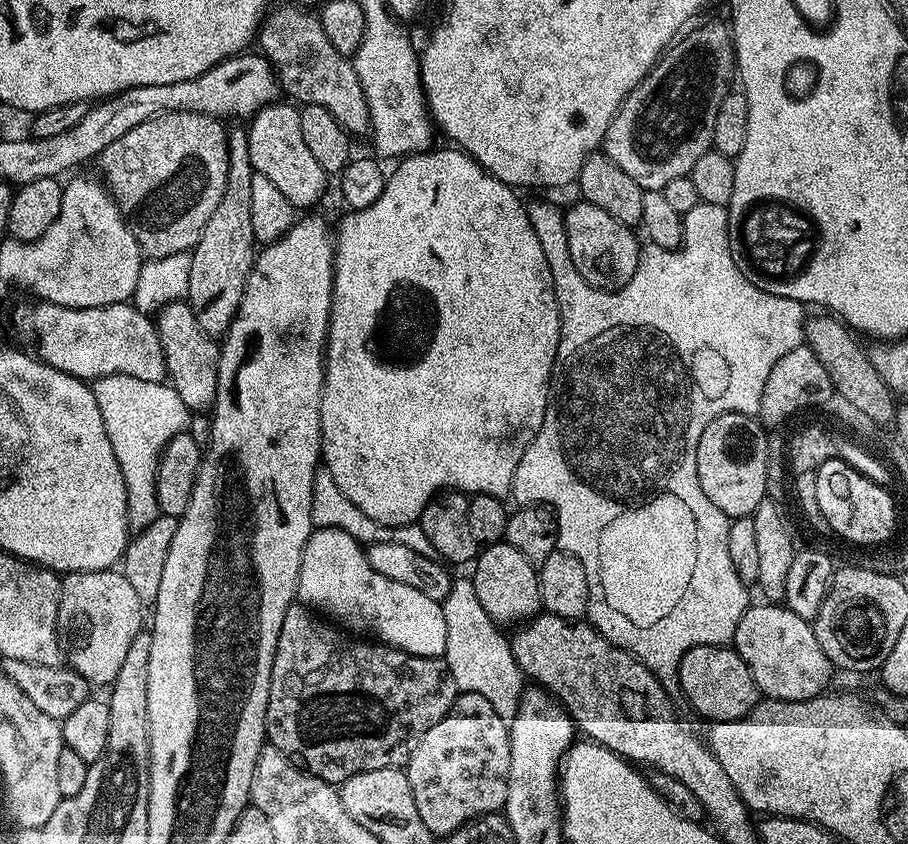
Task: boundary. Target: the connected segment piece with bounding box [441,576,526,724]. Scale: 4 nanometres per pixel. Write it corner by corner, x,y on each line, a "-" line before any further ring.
469,577
455,579
450,594
441,604
446,623
446,650
442,658
457,691
482,694
498,716
510,724
517,716
517,706
526,687
526,677
514,658
511,641
486,614

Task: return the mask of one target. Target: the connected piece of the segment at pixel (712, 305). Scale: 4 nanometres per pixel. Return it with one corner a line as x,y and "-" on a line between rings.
701,202
694,206
694,210
683,213
684,239
679,248
659,248
657,244
645,243
641,247
635,269
627,277
623,285
625,288
621,292
599,292
596,284
588,284
582,274
578,274
570,258
570,246
566,242
564,229
564,212
561,209
556,209
552,204
529,203
527,210
534,226
534,234
538,234
538,242
542,242
542,254
546,254
546,262
554,278
554,290
560,307
560,341
552,367
548,409
542,418
538,434
530,442
526,454
522,454
522,462
518,462
510,496
517,500
517,505
547,506
554,513
559,551
574,554
574,558
578,558
582,566
586,566
586,582
590,586
587,619
592,627
601,632
611,644
624,648
631,656
638,658
638,662
650,669
665,688
676,690
680,687
678,673
685,652
694,646
707,644
731,645
738,630
738,622
750,606
749,585
738,578
738,570
734,570
734,562
730,562
730,517
722,514
722,510
718,510
718,506
714,506
714,502
710,502
710,498
702,494
702,486
698,486
698,438
702,438
702,430
706,430
706,426
722,414
759,413
762,394
766,390
766,378
770,378
774,362
778,362
782,354
790,354
790,350
805,343
806,308
785,296
760,292
744,277
742,270
738,270
728,245
728,214
719,204

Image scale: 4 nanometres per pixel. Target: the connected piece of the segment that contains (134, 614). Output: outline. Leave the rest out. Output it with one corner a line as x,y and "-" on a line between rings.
120,570
70,572
61,579
56,631
67,663
89,685
110,686
126,658
130,642
145,627
146,608

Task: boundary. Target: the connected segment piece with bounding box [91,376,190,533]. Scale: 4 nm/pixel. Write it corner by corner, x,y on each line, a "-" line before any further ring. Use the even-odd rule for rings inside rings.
101,376
91,385
91,389
98,402
98,410
102,410
102,422
106,422
106,434
110,438
110,446
114,446
114,458
118,458
118,466
126,482
128,526
133,533
137,533
161,514
156,497
156,467
160,461
160,452
170,442
170,438
189,427
190,409
186,402
182,402
182,398
178,398
178,394
168,382
155,384
129,376

